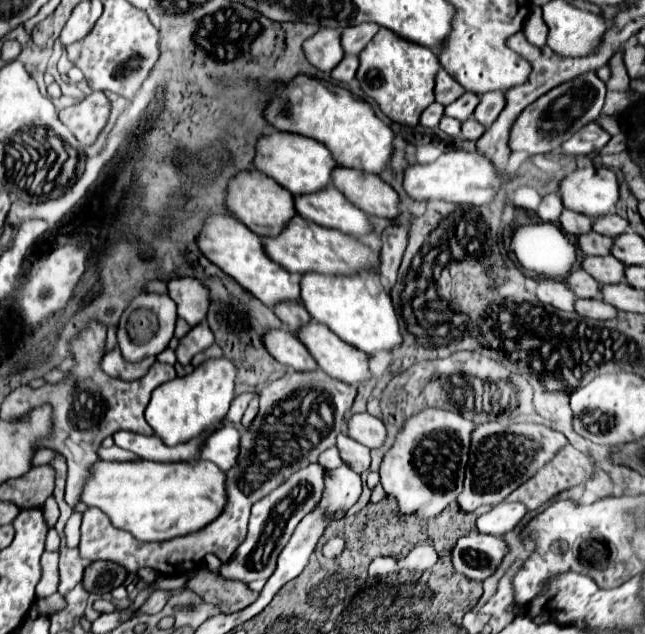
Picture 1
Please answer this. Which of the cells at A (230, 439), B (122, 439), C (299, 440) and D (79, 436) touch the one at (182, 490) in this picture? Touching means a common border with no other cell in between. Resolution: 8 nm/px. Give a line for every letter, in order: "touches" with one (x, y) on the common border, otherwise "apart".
A: touches (214, 463)
B: touches (167, 462)
C: touches (165, 539)
D: touches (86, 478)

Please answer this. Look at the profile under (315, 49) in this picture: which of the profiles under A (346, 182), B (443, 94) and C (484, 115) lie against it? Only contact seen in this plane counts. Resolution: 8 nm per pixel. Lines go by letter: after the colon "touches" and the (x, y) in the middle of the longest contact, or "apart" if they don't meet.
A: apart
B: apart
C: apart

